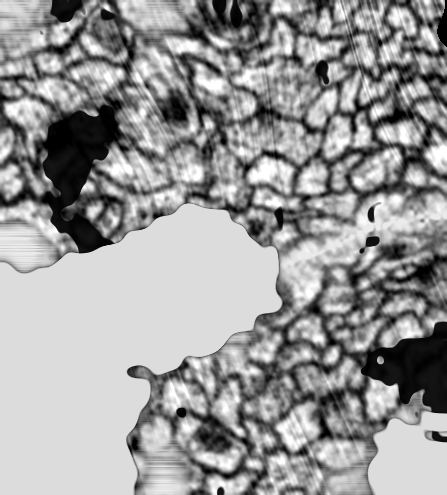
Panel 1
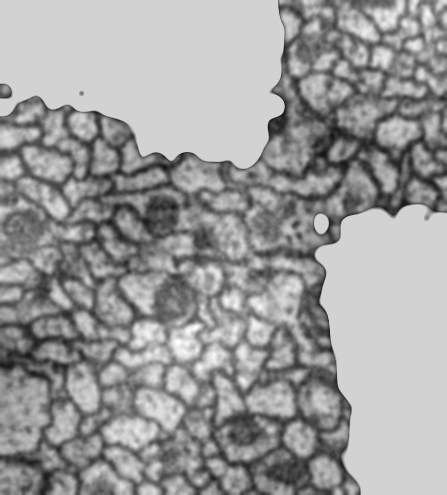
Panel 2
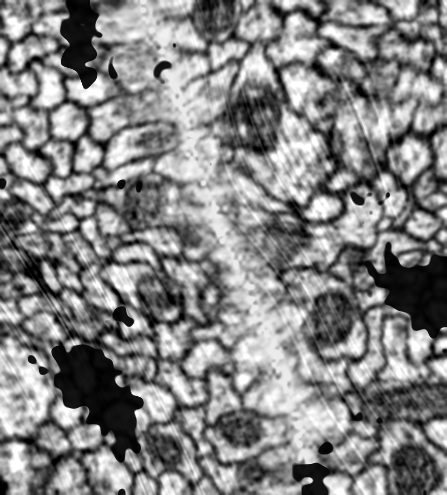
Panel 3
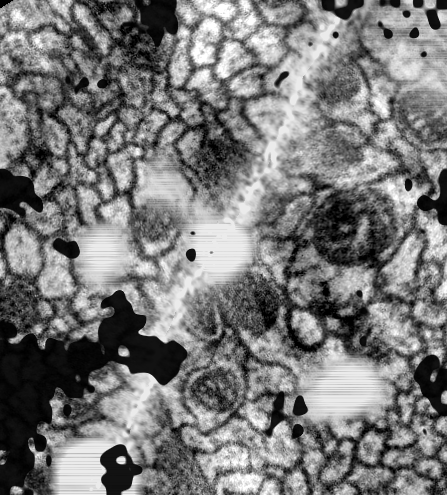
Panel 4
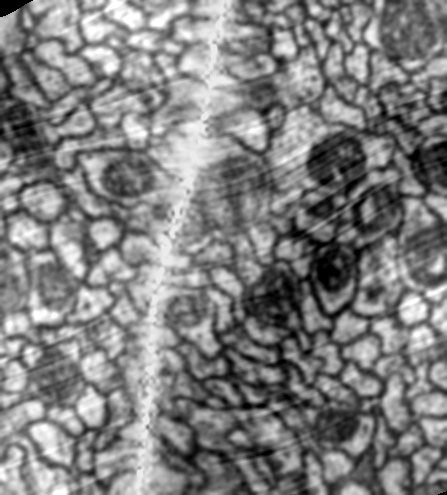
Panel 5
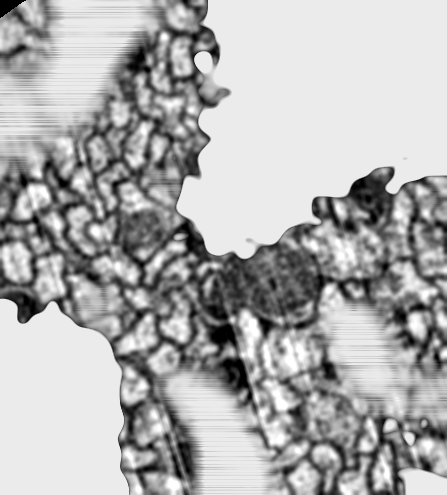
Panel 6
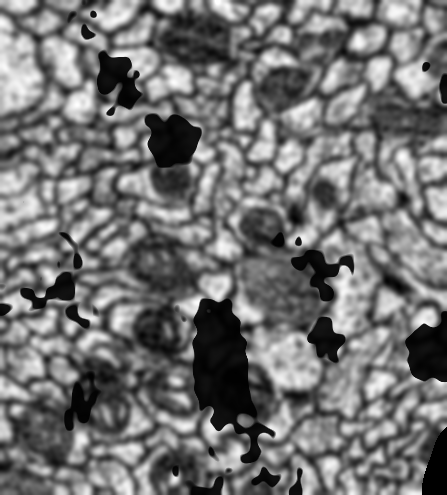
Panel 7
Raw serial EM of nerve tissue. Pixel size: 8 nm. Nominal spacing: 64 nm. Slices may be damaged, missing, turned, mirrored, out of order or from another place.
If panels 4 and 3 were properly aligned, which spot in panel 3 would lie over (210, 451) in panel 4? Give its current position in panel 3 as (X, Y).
(382, 361)

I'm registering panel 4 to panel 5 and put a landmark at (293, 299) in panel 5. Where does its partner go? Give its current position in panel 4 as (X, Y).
(235, 146)

